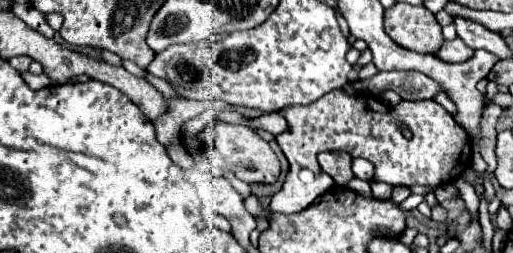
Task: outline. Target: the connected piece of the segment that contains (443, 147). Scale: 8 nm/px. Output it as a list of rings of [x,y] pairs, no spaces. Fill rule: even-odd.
[[[340,88],[340,90],[328,92],[324,98],[316,100],[314,104],[286,106],[278,114],[284,116],[288,122],[288,130],[278,134],[276,142],[278,142],[280,150],[284,152],[284,156],[288,158],[290,170],[286,174],[286,180],[284,180],[280,192],[276,192],[272,196],[270,210],[274,210],[274,212],[282,212],[282,214],[300,212],[306,206],[310,206],[320,194],[324,194],[326,190],[334,186],[334,180],[326,172],[322,172],[322,168],[318,166],[316,156],[320,152],[342,150],[342,152],[348,152],[350,156],[366,158],[374,164],[374,180],[386,182],[390,186],[420,184],[420,186],[438,188],[440,184],[446,184],[450,180],[460,178],[464,174],[464,170],[470,168],[472,142],[470,142],[468,134],[454,122],[452,114],[448,114],[448,110],[442,108],[440,104],[436,104],[434,100],[418,100],[418,102],[402,100],[396,106],[386,106],[384,102],[380,102],[378,98],[374,98],[370,94],[350,94],[344,88]],[[402,126],[412,132],[410,138],[404,136]]]

